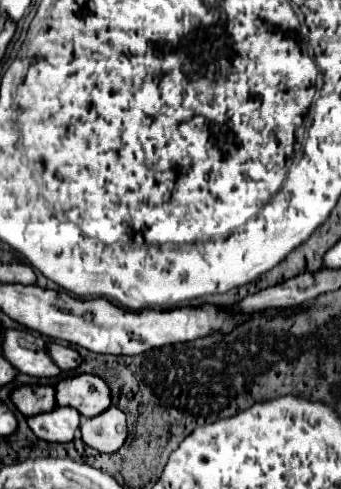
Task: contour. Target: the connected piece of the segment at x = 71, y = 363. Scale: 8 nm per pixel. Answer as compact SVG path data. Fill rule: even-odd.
M49 344L49 352L55 358L55 364L61 370L75 370L83 360L79 356L77 350L69 348L69 346L61 346L61 344Z

